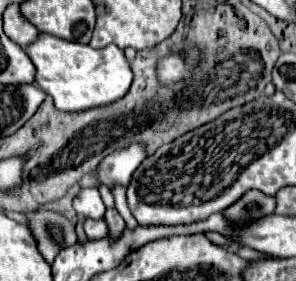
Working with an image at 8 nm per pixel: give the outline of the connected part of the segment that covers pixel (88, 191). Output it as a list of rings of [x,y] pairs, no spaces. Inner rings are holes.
[[[82,188],[74,198],[74,210],[78,216],[86,218],[102,218],[104,216],[104,202],[100,198],[98,188]]]

